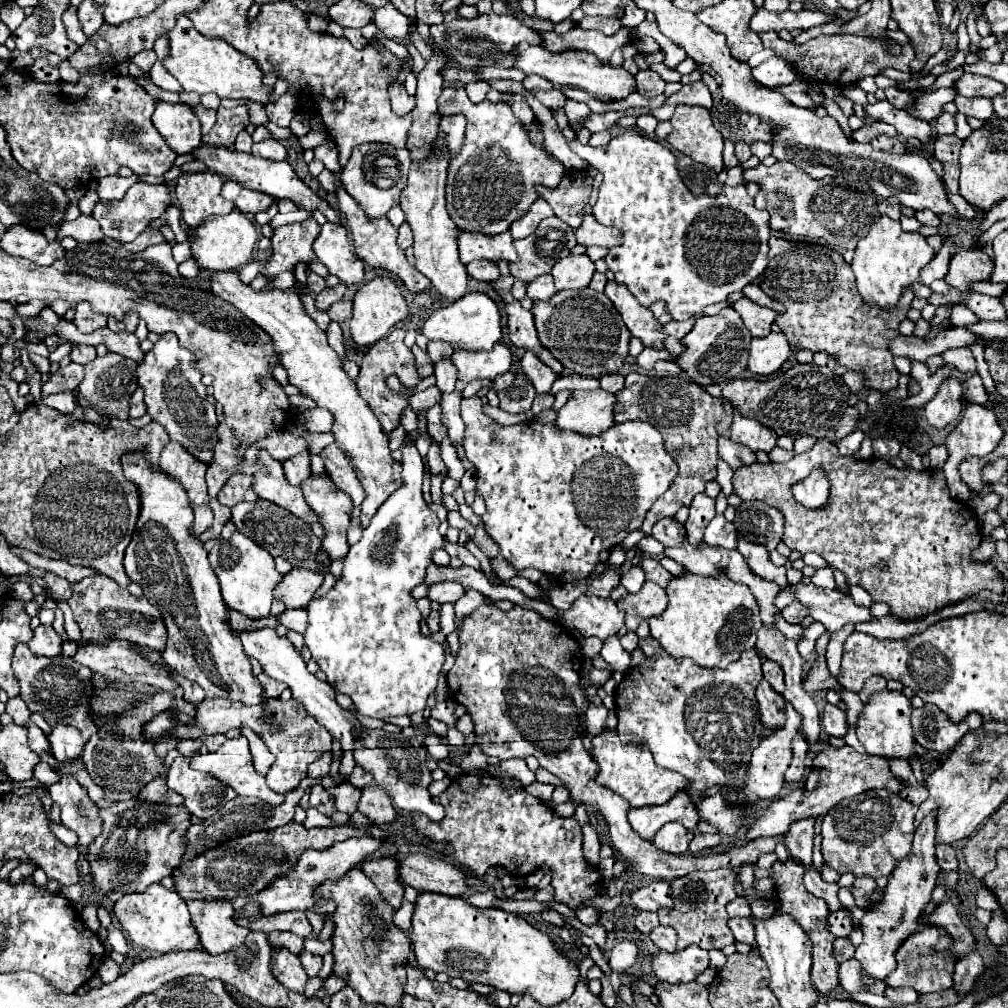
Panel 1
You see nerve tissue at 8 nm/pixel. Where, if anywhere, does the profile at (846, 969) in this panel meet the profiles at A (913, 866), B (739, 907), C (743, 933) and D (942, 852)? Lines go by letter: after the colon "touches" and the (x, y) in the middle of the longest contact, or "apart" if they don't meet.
A: touches (860, 965)
B: apart
C: apart
D: apart

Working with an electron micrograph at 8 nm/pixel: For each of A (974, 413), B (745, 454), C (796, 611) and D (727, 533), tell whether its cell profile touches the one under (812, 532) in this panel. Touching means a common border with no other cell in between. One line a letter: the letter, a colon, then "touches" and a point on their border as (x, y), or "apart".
A: touches (949, 490)
B: touches (745, 465)
C: apart
D: apart

